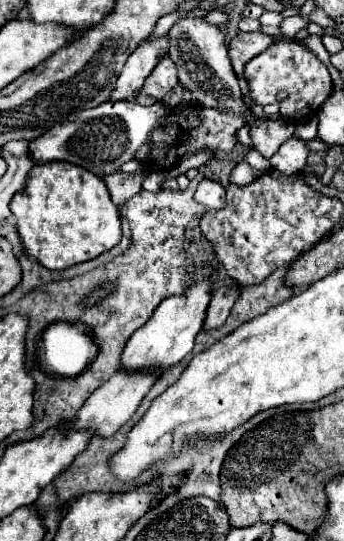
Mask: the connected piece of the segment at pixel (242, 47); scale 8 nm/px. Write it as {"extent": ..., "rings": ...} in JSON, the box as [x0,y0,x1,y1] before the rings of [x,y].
{"extent":[229,31,273,77],"rings":[[[261,31],[257,33],[239,33],[229,43],[229,57],[233,63],[233,69],[237,77],[243,77],[243,65],[251,61],[255,55],[263,53],[273,43],[271,35],[265,35]]]}

